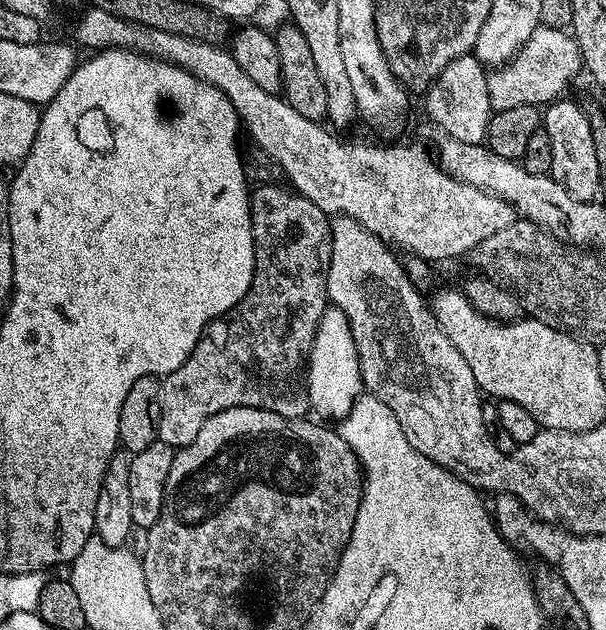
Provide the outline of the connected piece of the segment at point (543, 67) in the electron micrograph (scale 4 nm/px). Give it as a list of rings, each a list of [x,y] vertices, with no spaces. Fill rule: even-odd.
[[[539,25],[509,61],[488,73],[492,111],[522,106],[546,107],[562,95],[559,93],[570,84],[575,73],[580,73],[582,65],[583,57],[579,54],[574,37],[567,30]]]

